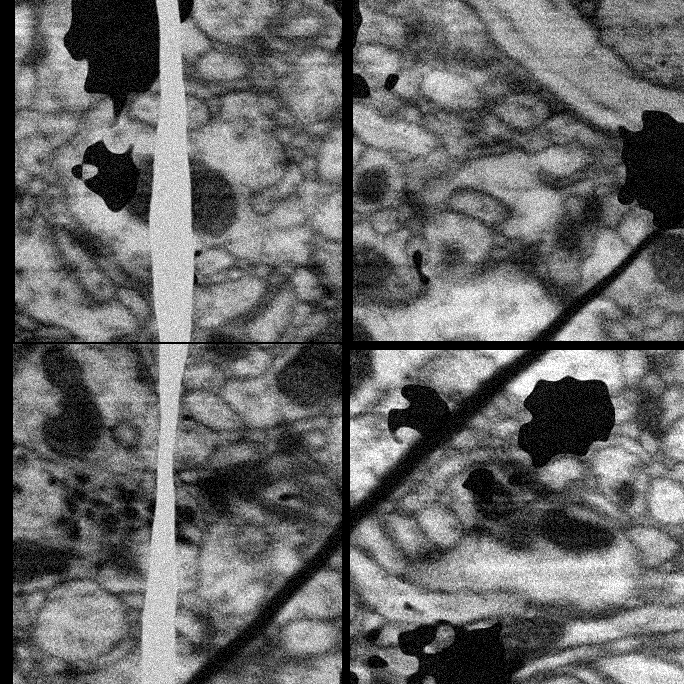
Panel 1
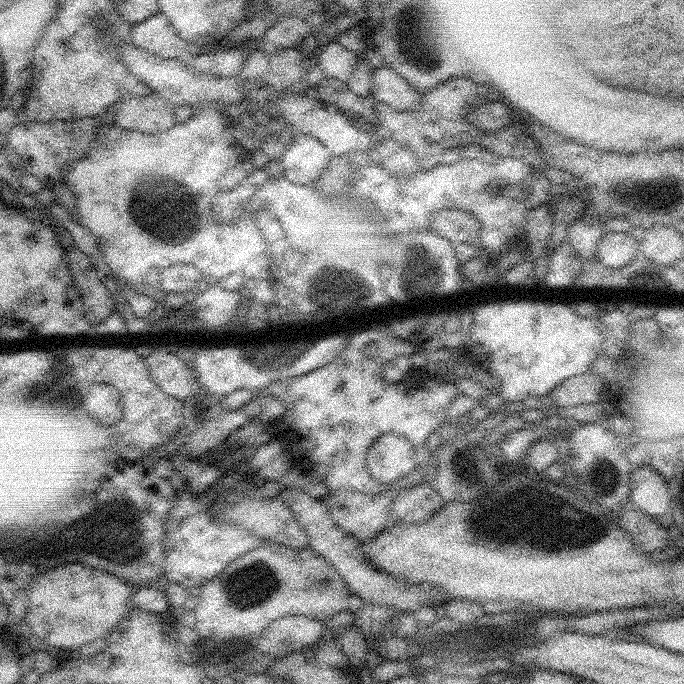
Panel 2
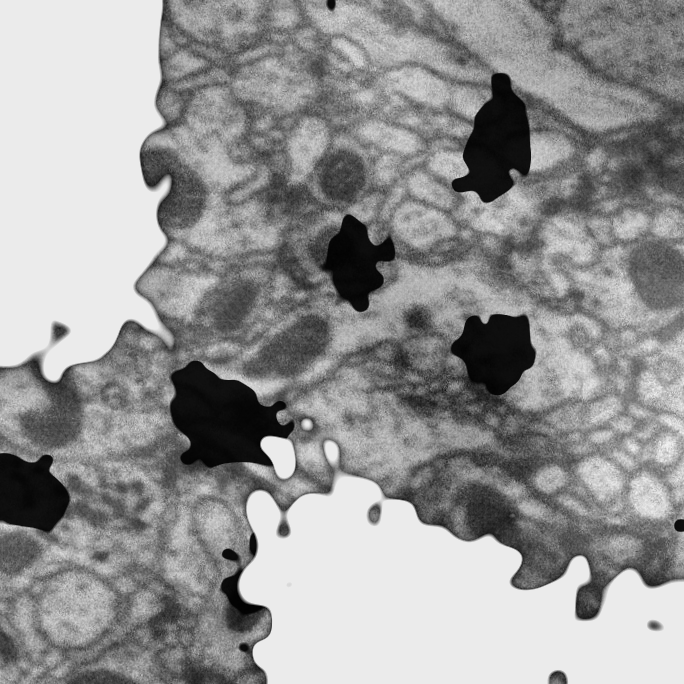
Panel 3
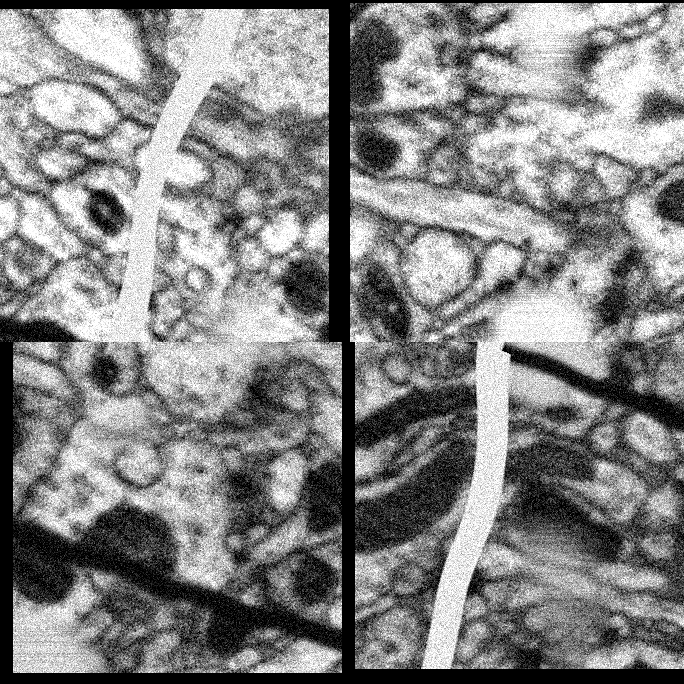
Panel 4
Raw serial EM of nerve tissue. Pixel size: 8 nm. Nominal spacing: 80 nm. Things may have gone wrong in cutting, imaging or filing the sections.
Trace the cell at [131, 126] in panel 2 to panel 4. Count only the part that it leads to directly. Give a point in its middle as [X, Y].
[139, 462]

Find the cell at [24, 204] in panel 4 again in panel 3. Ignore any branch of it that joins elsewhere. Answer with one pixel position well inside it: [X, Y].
[421, 227]

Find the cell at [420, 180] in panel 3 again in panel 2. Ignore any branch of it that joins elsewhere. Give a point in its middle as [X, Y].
[457, 226]

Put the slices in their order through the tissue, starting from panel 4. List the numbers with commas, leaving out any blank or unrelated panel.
4, 3, 1, 2

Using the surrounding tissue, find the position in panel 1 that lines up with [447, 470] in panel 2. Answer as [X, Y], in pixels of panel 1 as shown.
[457, 482]

